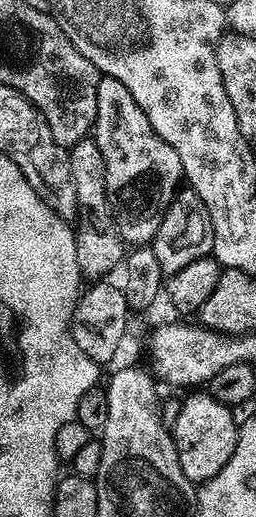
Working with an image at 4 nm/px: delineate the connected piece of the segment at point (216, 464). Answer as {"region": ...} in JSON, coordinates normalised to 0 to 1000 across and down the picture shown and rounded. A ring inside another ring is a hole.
{"region":[[[801,756],[742,760],[754,762],[707,776],[699,810],[668,836],[699,880],[699,903],[715,903],[715,919],[730,919],[730,926],[758,934],[797,934],[855,919],[871,903],[887,903],[887,888],[902,888],[918,872],[934,824],[918,818],[898,785],[855,779]]]}

